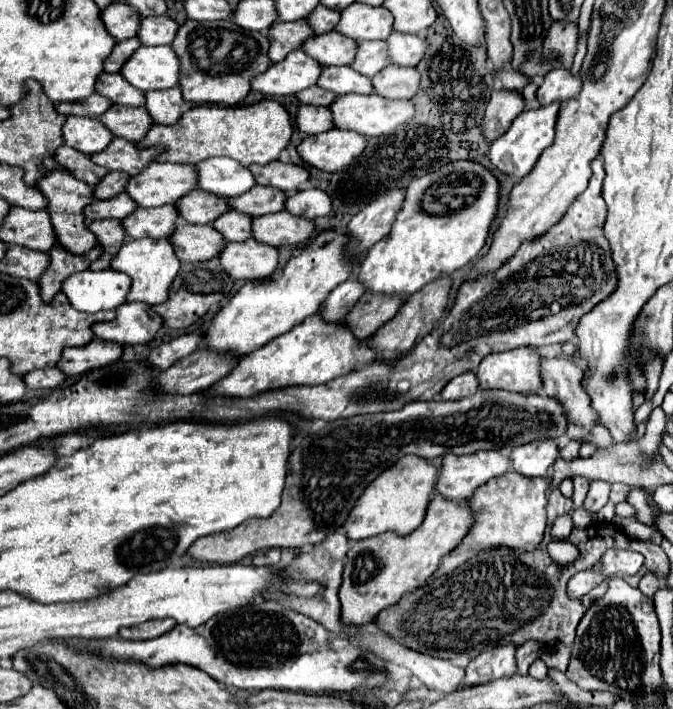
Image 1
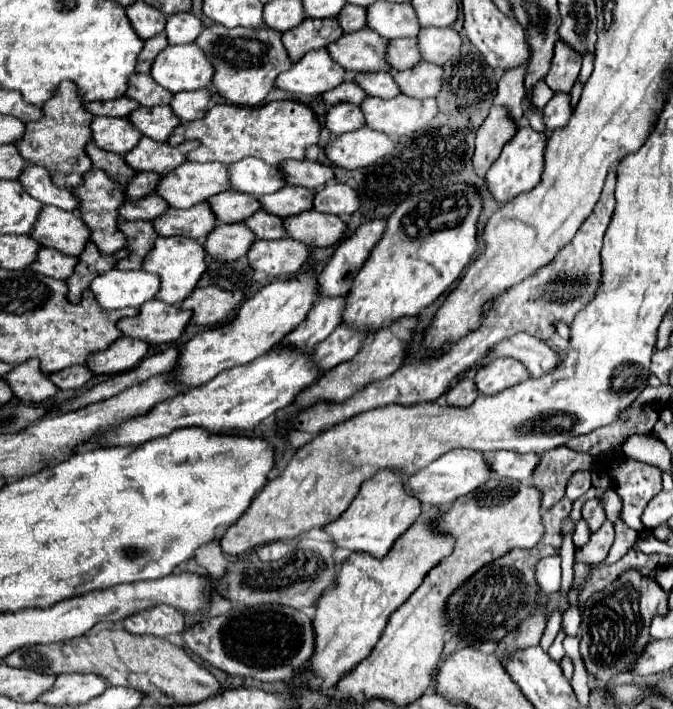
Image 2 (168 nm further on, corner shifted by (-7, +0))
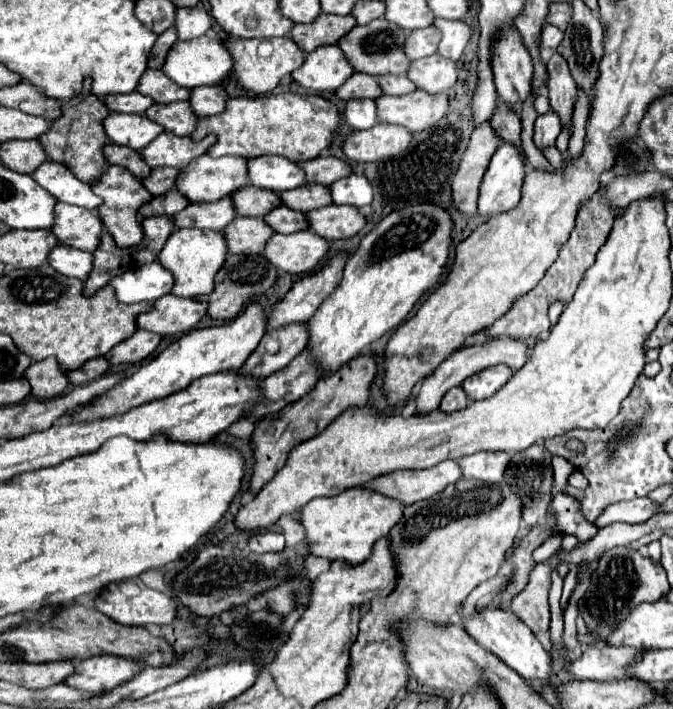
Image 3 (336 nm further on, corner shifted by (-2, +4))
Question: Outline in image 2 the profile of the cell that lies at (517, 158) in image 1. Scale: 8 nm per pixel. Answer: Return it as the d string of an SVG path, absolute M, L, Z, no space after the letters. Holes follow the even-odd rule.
M526 126L526 128L518 128L516 136L510 142L506 142L502 154L496 158L496 162L492 164L492 168L486 174L486 188L500 206L508 204L518 194L532 190L540 182L540 174L544 168L546 140L548 140L546 134L540 134L540 132L532 130L530 126Z

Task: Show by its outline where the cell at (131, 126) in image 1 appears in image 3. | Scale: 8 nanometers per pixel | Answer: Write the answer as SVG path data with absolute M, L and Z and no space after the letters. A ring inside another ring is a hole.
M173 102L173 104L153 104L147 112L147 118L159 122L167 132L177 136L189 136L195 128L197 116L193 114L187 102Z

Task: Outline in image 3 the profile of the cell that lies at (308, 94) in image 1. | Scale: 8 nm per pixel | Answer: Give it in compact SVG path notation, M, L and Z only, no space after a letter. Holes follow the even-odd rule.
M355 72L339 90L335 92L341 100L353 100L353 98L379 98L381 88L375 80L375 76Z

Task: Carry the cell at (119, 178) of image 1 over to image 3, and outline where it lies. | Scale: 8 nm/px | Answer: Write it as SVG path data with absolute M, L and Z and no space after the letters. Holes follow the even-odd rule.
M153 168L151 174L141 182L151 196L161 196L175 186L177 174L179 174L177 168Z

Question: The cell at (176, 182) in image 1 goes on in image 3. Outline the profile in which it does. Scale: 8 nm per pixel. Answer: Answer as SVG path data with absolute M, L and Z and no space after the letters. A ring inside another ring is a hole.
M207 154L191 160L181 172L175 188L191 202L215 202L247 184L247 160L239 156L211 158Z

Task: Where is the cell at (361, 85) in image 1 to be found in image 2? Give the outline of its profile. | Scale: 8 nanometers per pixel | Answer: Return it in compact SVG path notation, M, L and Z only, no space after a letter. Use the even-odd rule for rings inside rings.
M358 74L356 82L364 86L364 90L370 96L380 96L380 98L394 98L400 94L398 84L394 82L392 74Z

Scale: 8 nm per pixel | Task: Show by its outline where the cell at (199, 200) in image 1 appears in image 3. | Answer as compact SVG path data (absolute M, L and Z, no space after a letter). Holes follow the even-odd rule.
M245 186L243 190L237 190L231 194L231 202L235 202L235 210L239 216L263 216L275 206L281 204L279 196L271 190L263 190L257 186Z

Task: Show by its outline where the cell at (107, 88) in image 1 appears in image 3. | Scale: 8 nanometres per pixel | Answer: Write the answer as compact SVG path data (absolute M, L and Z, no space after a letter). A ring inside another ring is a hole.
M147 68L139 80L137 92L143 96L153 98L159 104L169 104L175 100L187 100L189 98L189 90L183 86L175 86L175 82L171 82L161 70L151 70Z

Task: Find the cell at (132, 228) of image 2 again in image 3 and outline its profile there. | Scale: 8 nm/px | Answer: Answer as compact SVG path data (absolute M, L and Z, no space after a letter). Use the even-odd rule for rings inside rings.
M151 216L151 218L143 218L141 220L143 232L145 232L145 240L143 240L143 248L133 252L133 262L135 264L151 264L159 250L163 248L165 240L169 238L169 234L175 230L171 216Z

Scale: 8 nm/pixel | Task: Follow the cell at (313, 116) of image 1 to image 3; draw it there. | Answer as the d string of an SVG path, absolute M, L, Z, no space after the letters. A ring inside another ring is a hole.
M361 98L361 100L351 100L347 102L343 110L345 122L351 126L351 130L367 130L373 124L377 124L377 114L375 114L375 100Z

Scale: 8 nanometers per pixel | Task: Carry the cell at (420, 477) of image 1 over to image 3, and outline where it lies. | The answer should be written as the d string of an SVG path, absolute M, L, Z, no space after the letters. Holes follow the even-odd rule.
M355 486L333 498L315 498L301 510L301 524L307 530L311 554L329 560L347 560L351 564L371 558L373 544L387 536L399 518L403 518L403 504L399 500L387 498L363 486Z

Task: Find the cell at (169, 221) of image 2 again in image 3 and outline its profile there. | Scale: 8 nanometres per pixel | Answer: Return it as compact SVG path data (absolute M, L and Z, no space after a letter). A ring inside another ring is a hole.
M231 198L207 204L189 204L175 218L175 228L201 228L201 230L223 230L233 218L235 208Z

